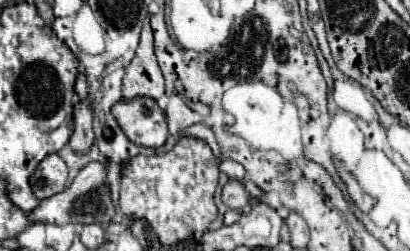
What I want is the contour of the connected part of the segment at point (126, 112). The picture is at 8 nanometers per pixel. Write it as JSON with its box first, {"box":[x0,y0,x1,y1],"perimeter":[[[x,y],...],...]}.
{"box":[113,98,167,148],"perimeter":[[[151,98],[121,100],[113,106],[113,116],[137,146],[161,148],[167,140],[167,118]]]}

